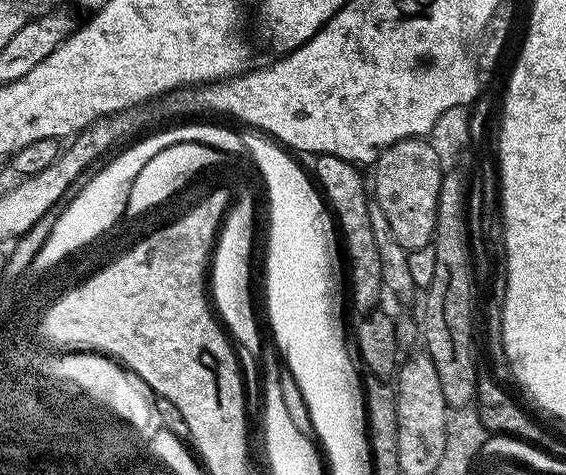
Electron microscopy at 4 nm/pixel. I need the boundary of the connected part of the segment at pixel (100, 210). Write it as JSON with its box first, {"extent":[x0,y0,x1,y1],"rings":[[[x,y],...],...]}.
{"extent":[37,122,212,264],"rings":[[[208,122],[195,123],[192,127],[175,127],[172,131],[159,131],[156,135],[133,144],[128,151],[121,152],[116,159],[108,158],[106,160],[108,163],[99,172],[96,170],[91,180],[81,189],[81,193],[77,193],[77,197],[73,197],[73,201],[67,204],[65,213],[57,217],[57,225],[53,225],[53,233],[49,233],[49,241],[45,241],[45,245],[41,245],[41,253],[37,253],[38,264],[50,264],[52,260],[57,260],[60,255],[64,255],[64,252],[91,243],[97,236],[105,234],[123,216],[123,210],[129,201],[129,193],[133,189],[133,181],[137,173],[141,173],[143,166],[150,161],[152,155],[174,143],[209,141],[211,128],[212,124]]]}

